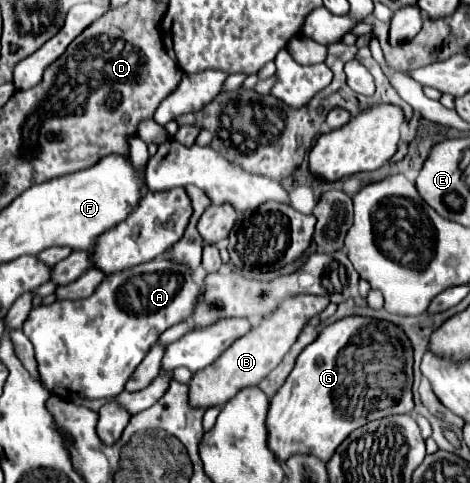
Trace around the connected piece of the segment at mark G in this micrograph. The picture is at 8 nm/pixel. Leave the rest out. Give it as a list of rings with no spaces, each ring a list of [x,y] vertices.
[[[369,316],[339,318],[299,354],[283,388],[271,398],[269,446],[281,464],[295,452],[315,454],[327,462],[337,446],[367,420],[409,414],[413,410],[411,384],[413,346],[397,324]]]

